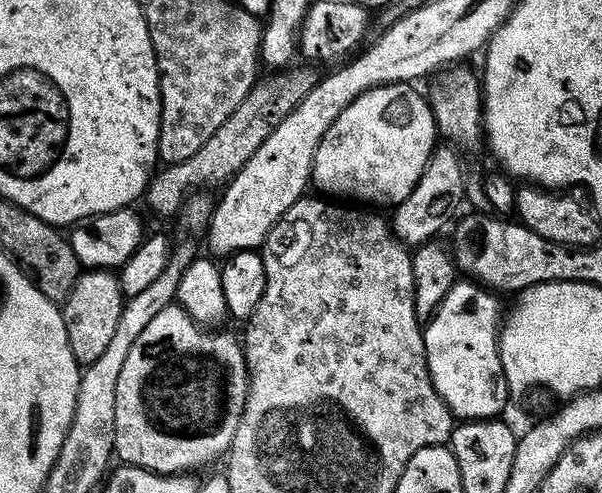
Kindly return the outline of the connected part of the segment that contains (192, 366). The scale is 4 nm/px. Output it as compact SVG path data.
M180 305L164 307L135 337L135 345L131 345L131 353L127 353L127 361L123 361L123 369L119 372L119 385L115 385L115 441L113 450L122 464L130 467L142 467L160 475L179 475L193 473L196 467L205 467L222 458L228 452L231 441L235 441L235 429L239 429L239 421L243 417L245 398L249 392L249 368L245 366L245 352L240 338L237 339L226 329L202 329Z

